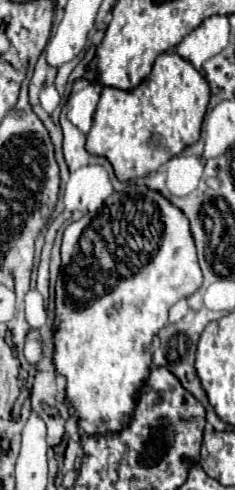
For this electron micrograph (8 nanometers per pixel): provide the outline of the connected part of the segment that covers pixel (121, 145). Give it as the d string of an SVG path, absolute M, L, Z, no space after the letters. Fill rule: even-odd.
M176 52L160 54L154 62L150 76L134 90L130 90L130 92L116 90L116 88L102 90L102 96L100 96L100 102L98 102L98 108L94 114L92 130L86 140L86 150L92 156L106 158L112 164L114 174L120 182L148 176L148 174L156 172L162 164L166 164L170 158L178 156L186 146L192 146L200 138L200 126L202 126L202 120L206 114L208 100L210 100L210 86L208 86L206 78L190 62L182 60Z

